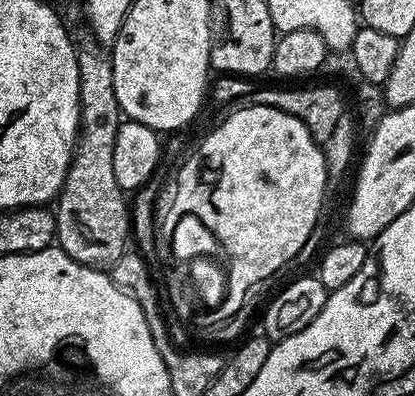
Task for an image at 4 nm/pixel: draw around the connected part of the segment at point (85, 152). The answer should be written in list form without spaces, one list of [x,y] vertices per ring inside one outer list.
[[[87,26],[72,28],[80,75],[80,135],[72,167],[54,204],[56,240],[67,256],[80,264],[111,266],[130,244],[130,204],[114,178],[114,142],[122,113],[114,94],[114,70],[109,49]]]

